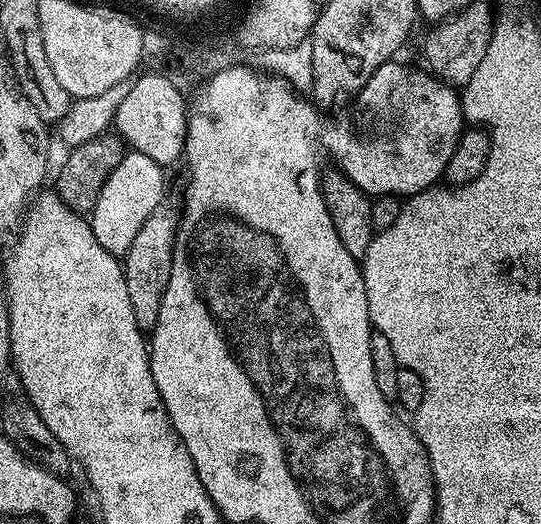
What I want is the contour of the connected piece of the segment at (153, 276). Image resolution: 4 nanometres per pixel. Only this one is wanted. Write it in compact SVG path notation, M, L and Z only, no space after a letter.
M160 208L139 226L137 236L129 239L127 253L122 259L125 288L129 288L129 304L133 304L133 316L137 320L140 330L150 331L157 324L159 309L165 296L165 288L169 288L169 276L173 268L173 252L175 251L175 235L177 233L177 214L166 208Z

